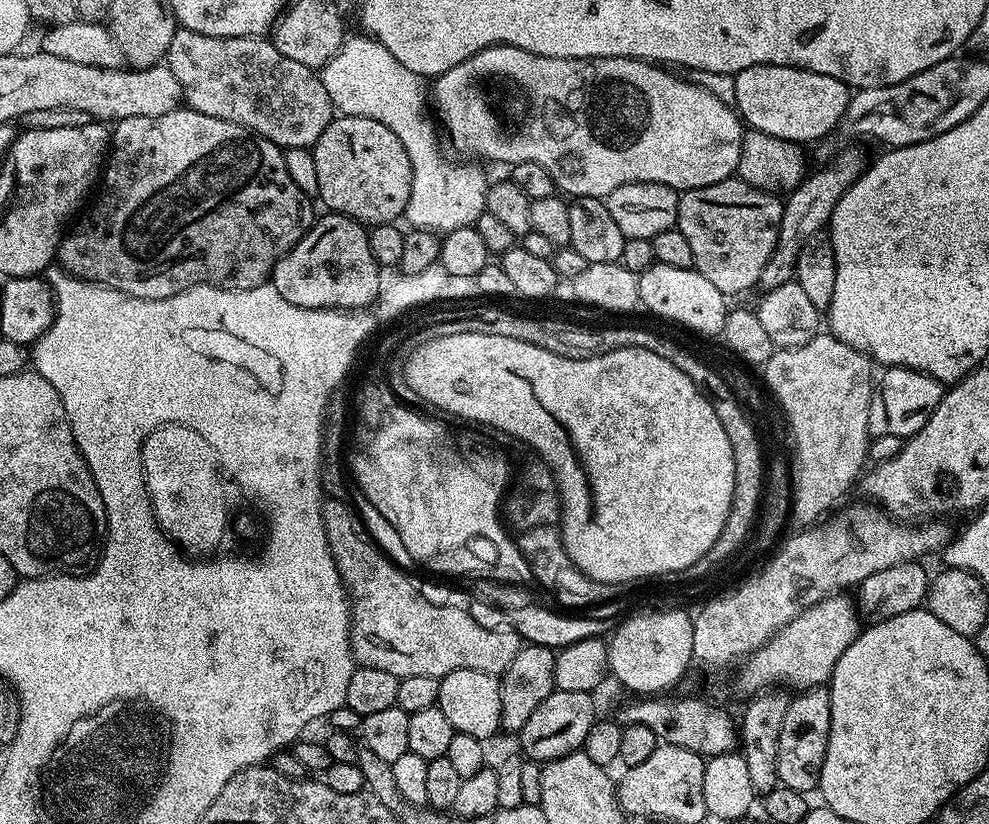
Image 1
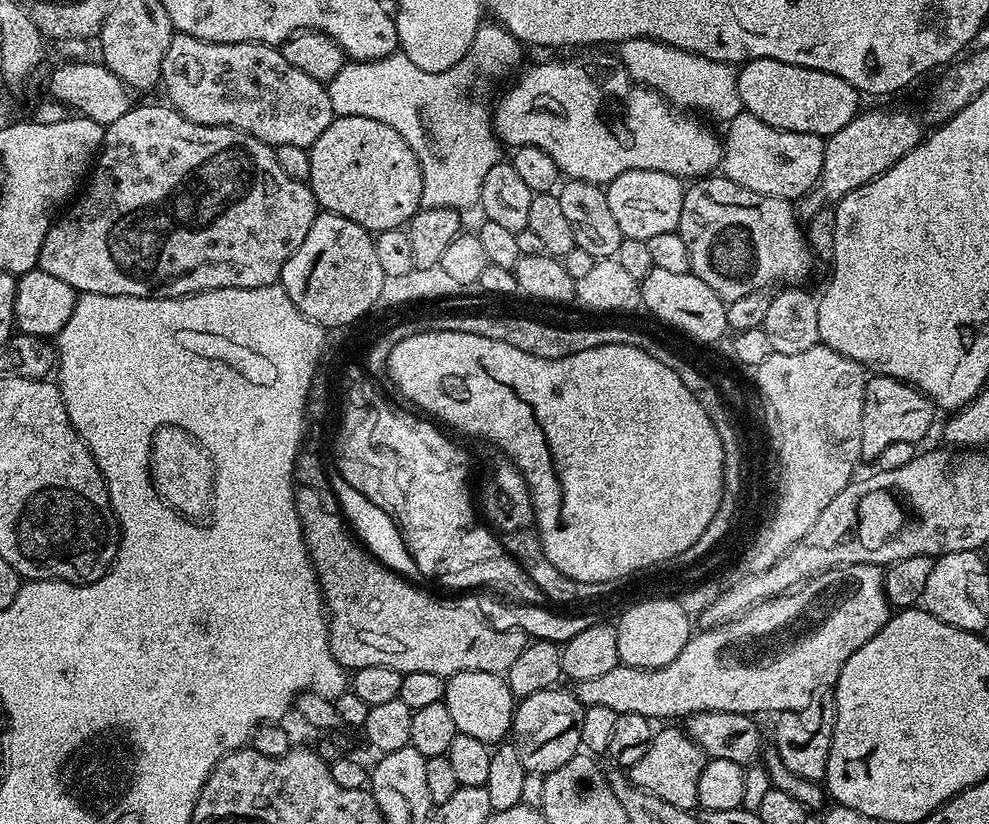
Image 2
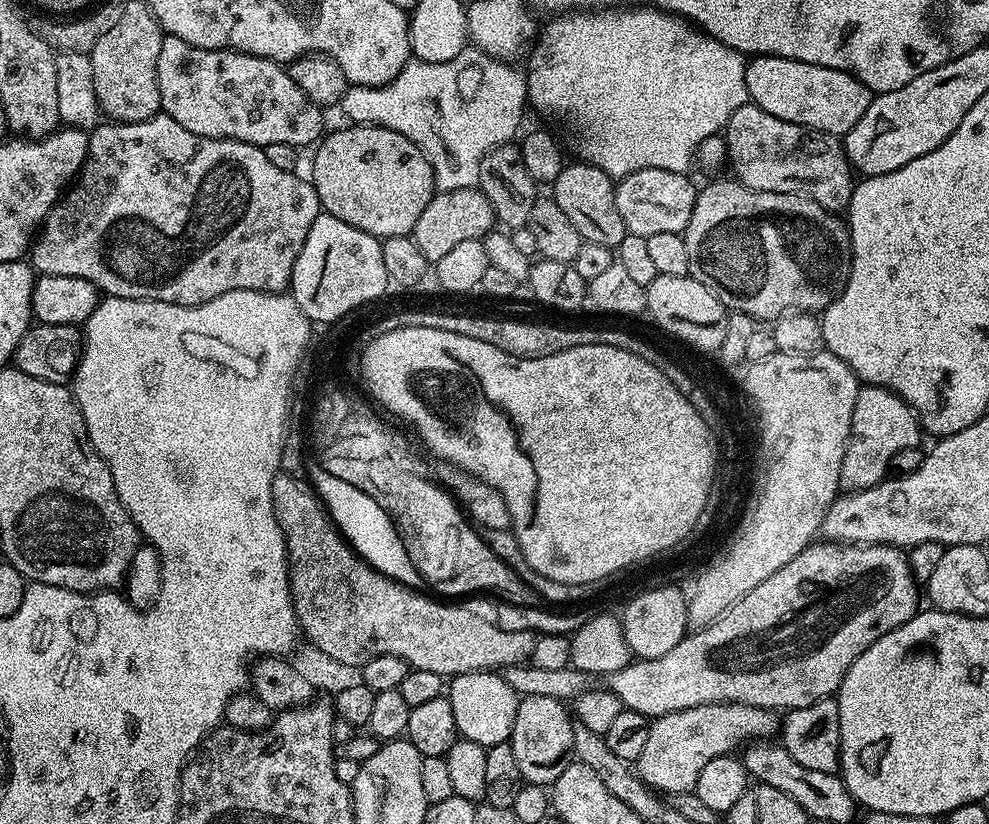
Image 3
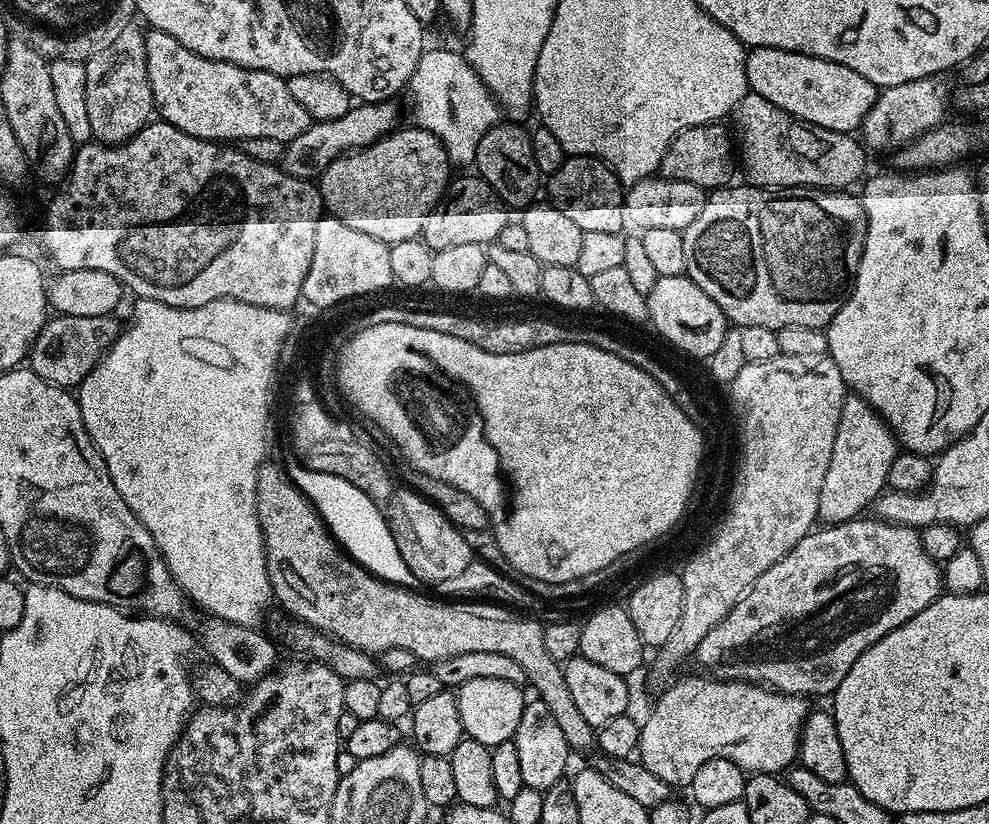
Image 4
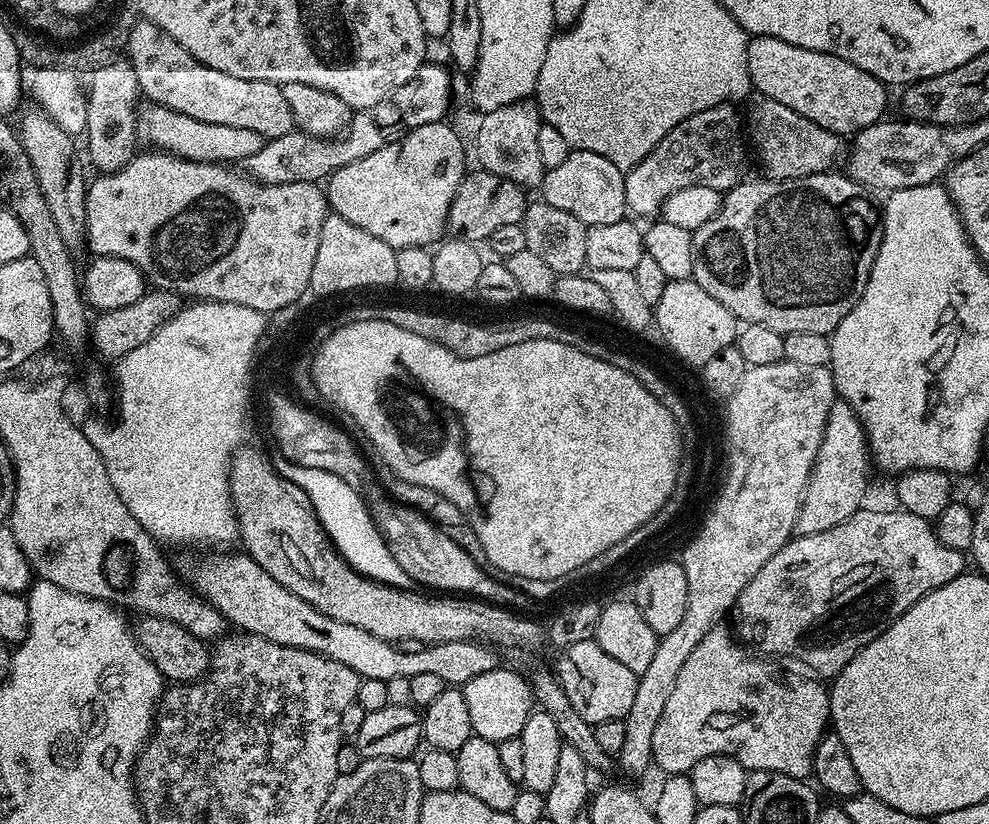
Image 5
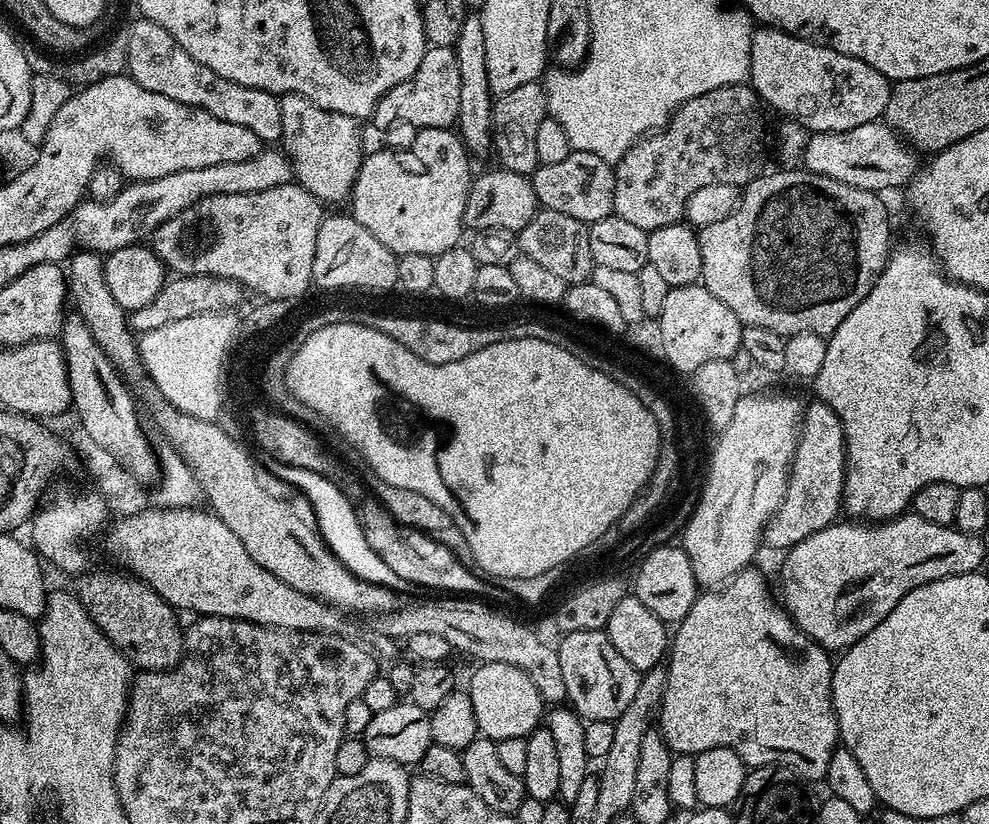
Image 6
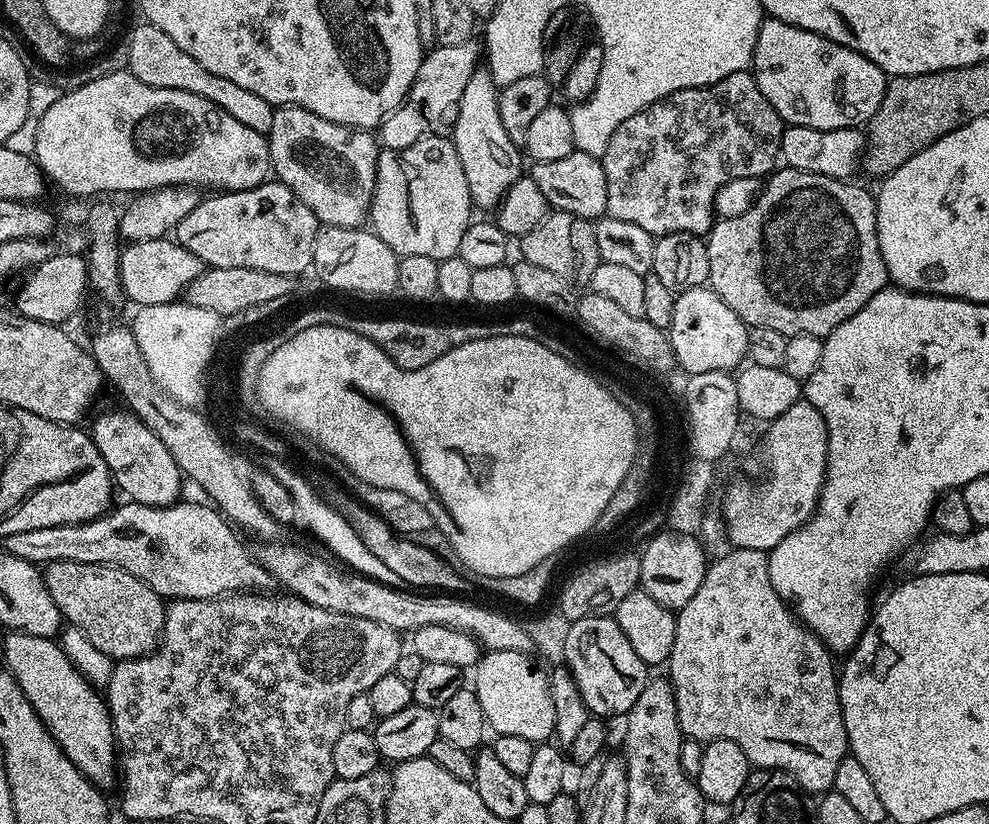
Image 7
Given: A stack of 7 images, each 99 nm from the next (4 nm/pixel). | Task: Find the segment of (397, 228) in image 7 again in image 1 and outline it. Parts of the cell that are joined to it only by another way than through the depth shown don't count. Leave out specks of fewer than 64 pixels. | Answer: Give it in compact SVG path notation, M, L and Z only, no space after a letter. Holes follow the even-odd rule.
M337 115L330 122L330 126L322 130L318 142L313 144L311 149L314 154L314 167L318 170L318 200L328 207L325 209L329 213L349 216L365 226L390 224L403 217L412 189L412 167L406 154L406 146L402 146L394 130L382 126L382 122L374 118Z

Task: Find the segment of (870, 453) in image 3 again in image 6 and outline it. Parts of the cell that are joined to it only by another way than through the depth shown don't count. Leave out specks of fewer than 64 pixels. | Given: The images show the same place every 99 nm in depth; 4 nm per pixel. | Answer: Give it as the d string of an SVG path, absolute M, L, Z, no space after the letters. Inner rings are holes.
M813 399L812 405L805 407L802 412L802 419L796 438L796 459L792 462L792 474L788 478L788 489L784 495L782 506L772 517L770 523L764 527L764 540L772 548L787 550L810 538L810 534L818 534L826 526L830 526L837 519L836 515L841 515L842 505L844 502L844 471L846 470L846 438L844 437L844 427L821 400Z

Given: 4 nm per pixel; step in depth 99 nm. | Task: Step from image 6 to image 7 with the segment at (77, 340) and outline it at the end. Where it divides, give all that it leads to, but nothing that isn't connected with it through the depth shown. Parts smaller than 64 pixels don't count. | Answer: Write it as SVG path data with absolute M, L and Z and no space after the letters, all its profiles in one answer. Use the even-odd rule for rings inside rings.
M120 408L98 413L90 427L94 446L98 446L98 454L102 454L111 470L115 487L119 491L121 488L128 495L125 497L134 504L165 508L168 504L177 503L181 499L182 481L178 462L174 462L170 450L162 446L162 438L158 438L154 430L146 427L134 413Z

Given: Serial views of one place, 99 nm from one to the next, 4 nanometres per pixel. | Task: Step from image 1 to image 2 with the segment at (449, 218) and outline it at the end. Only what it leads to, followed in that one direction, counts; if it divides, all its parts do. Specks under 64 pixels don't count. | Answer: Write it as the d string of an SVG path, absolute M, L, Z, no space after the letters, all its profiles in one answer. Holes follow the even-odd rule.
M491 22L481 23L476 29L472 44L468 48L466 55L458 61L450 70L445 72L431 72L430 70L422 70L422 66L414 66L414 62L410 62L410 58L406 58L402 54L393 54L382 58L381 60L357 60L355 62L345 63L342 70L338 70L338 74L334 74L334 78L327 81L326 87L330 94L330 106L336 116L361 116L362 118L374 118L374 122L382 122L386 126L390 126L394 130L398 130L398 134L402 134L402 138L406 138L406 146L410 146L410 150L414 150L414 154L420 163L422 170L422 198L421 205L426 208L454 208L457 210L465 210L471 206L479 205L480 195L482 194L482 182L486 182L486 174L490 174L490 170L495 164L501 163L502 145L496 135L495 128L492 127L492 118L494 115L490 104L484 101L484 95L488 92L488 87L491 86L492 80L500 80L504 76L504 71L507 68L521 67L520 59L523 58L526 52L525 45L521 44L518 38L514 38L514 34L510 34L499 23Z

